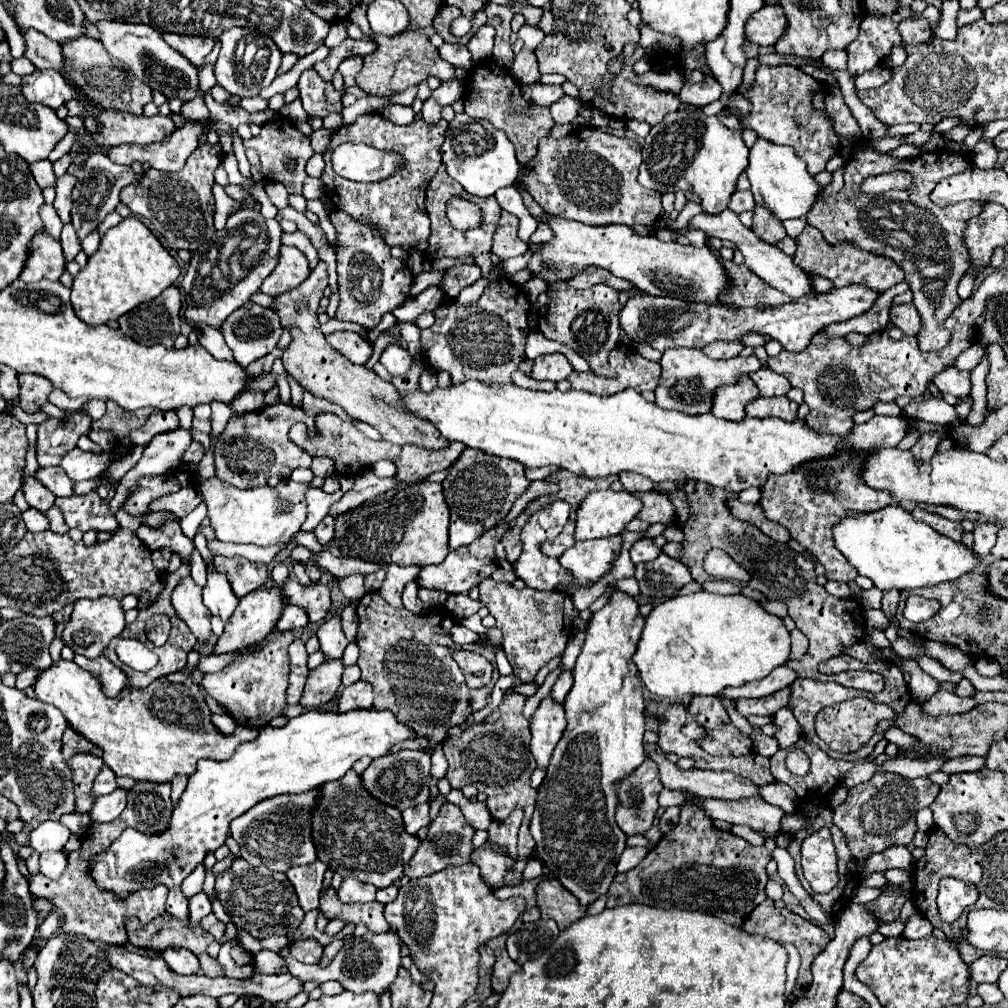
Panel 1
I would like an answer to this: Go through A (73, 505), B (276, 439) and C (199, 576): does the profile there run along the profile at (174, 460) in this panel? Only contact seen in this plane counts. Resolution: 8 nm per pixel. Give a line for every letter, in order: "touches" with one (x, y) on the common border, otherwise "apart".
A: touches (109, 509)
B: apart
C: apart

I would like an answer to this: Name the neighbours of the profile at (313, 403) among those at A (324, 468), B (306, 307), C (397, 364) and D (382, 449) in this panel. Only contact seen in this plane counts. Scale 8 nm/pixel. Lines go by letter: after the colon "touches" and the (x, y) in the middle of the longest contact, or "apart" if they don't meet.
A: apart
B: touches (331, 401)
C: apart
D: touches (335, 415)

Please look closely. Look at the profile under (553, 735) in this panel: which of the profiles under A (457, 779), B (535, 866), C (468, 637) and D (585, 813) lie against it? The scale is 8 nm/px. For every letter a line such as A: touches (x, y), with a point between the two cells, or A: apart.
A: touches (529, 745)
B: apart
C: apart
D: touches (561, 736)

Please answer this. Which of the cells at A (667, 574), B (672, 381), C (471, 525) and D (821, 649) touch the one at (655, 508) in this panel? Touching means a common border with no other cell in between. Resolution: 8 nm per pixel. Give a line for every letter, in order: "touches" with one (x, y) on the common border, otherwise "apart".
A: apart
B: apart
C: apart
D: touches (671, 501)

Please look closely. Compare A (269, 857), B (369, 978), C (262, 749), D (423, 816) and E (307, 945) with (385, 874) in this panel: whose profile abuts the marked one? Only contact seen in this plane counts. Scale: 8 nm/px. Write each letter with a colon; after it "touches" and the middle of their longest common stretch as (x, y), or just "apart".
A: touches (310, 824)
B: apart
C: touches (333, 779)
D: touches (403, 825)
E: apart

